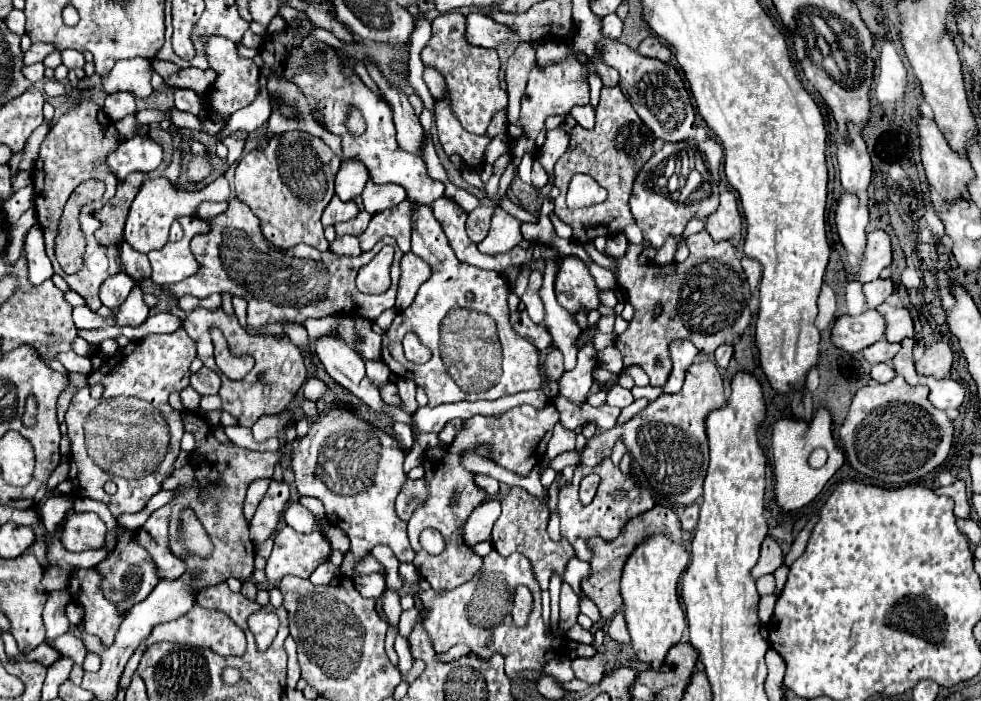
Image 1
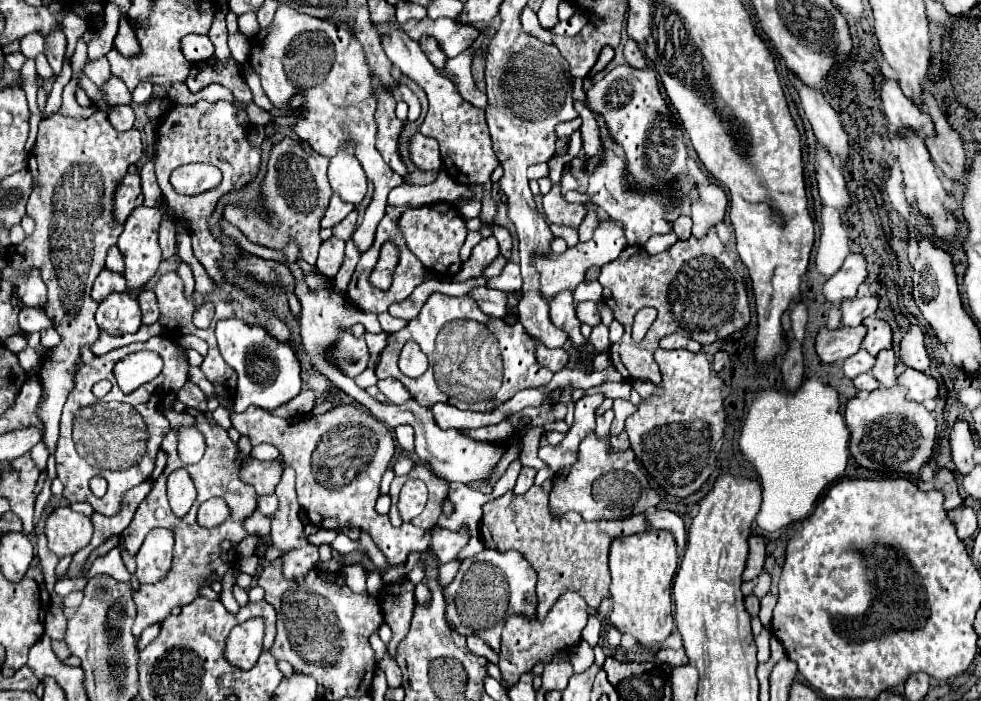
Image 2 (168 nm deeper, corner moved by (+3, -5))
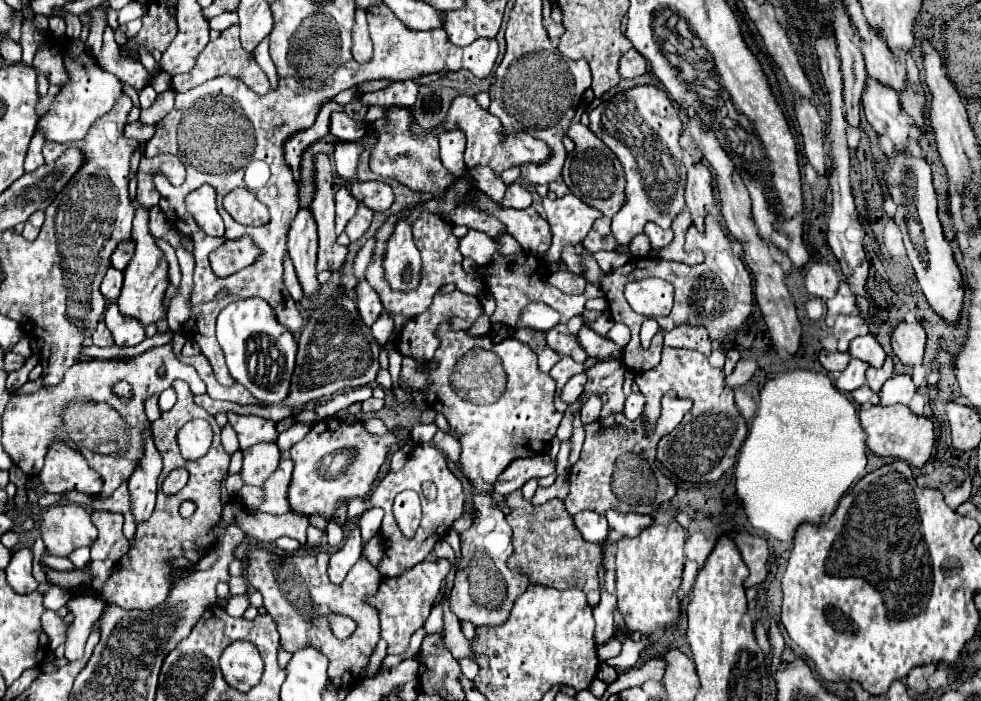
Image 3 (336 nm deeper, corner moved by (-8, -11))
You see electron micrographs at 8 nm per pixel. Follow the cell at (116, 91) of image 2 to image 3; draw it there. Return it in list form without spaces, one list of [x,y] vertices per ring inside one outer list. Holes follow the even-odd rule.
[[[69,41],[61,45],[61,51],[69,81],[59,87],[61,89],[59,95],[53,99],[49,111],[37,123],[37,129],[43,133],[45,141],[55,141],[55,143],[81,141],[87,135],[91,121],[95,121],[99,115],[105,115],[115,105],[115,99],[119,99],[119,95],[123,93],[121,81],[115,75],[103,71],[89,51],[83,51],[81,55],[75,57],[65,51],[67,45]]]

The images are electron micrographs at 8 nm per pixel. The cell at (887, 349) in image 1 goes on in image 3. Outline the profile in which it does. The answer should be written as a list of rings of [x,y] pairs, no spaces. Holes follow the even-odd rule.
[[[851,359],[849,365],[841,371],[839,379],[835,381],[835,387],[843,393],[845,391],[855,391],[857,387],[865,385],[865,379],[863,379],[865,371],[867,371],[867,363],[859,363],[859,359]]]

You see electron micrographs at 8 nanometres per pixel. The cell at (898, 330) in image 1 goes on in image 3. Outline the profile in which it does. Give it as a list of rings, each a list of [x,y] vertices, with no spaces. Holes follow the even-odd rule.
[[[863,335],[863,337],[855,337],[851,347],[849,347],[851,357],[861,359],[865,363],[869,363],[869,367],[881,367],[885,361],[885,351],[881,349],[879,341],[873,335]]]

